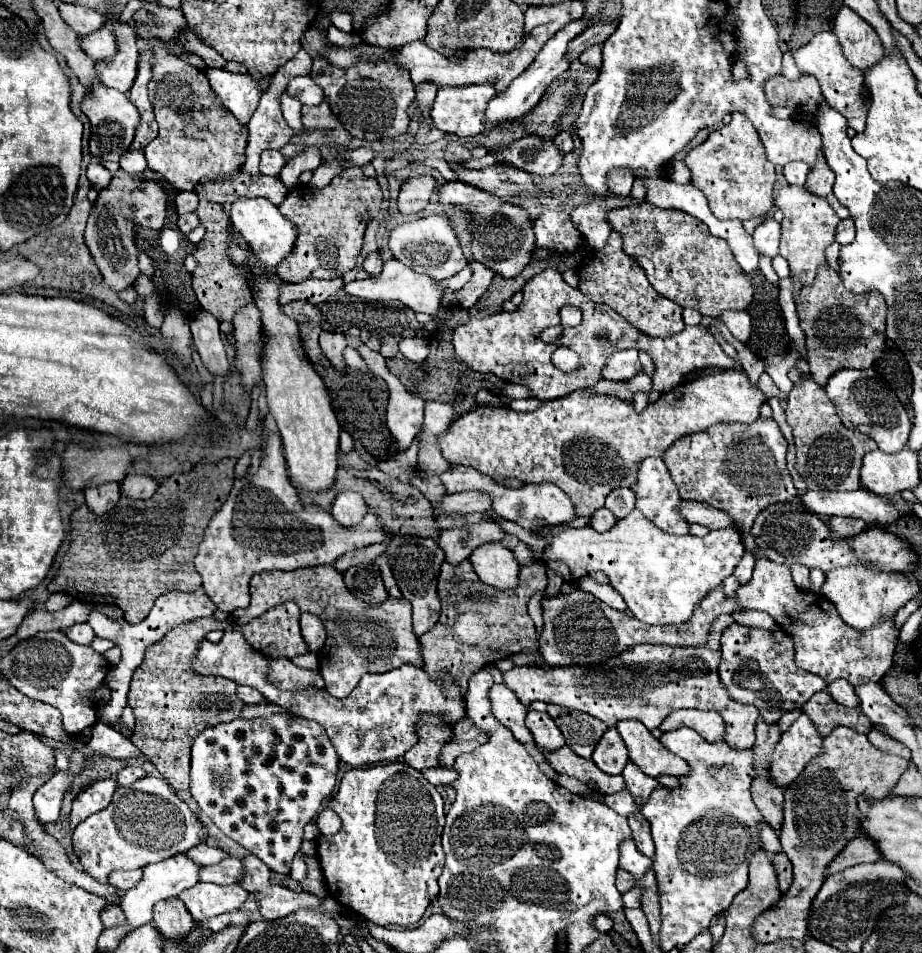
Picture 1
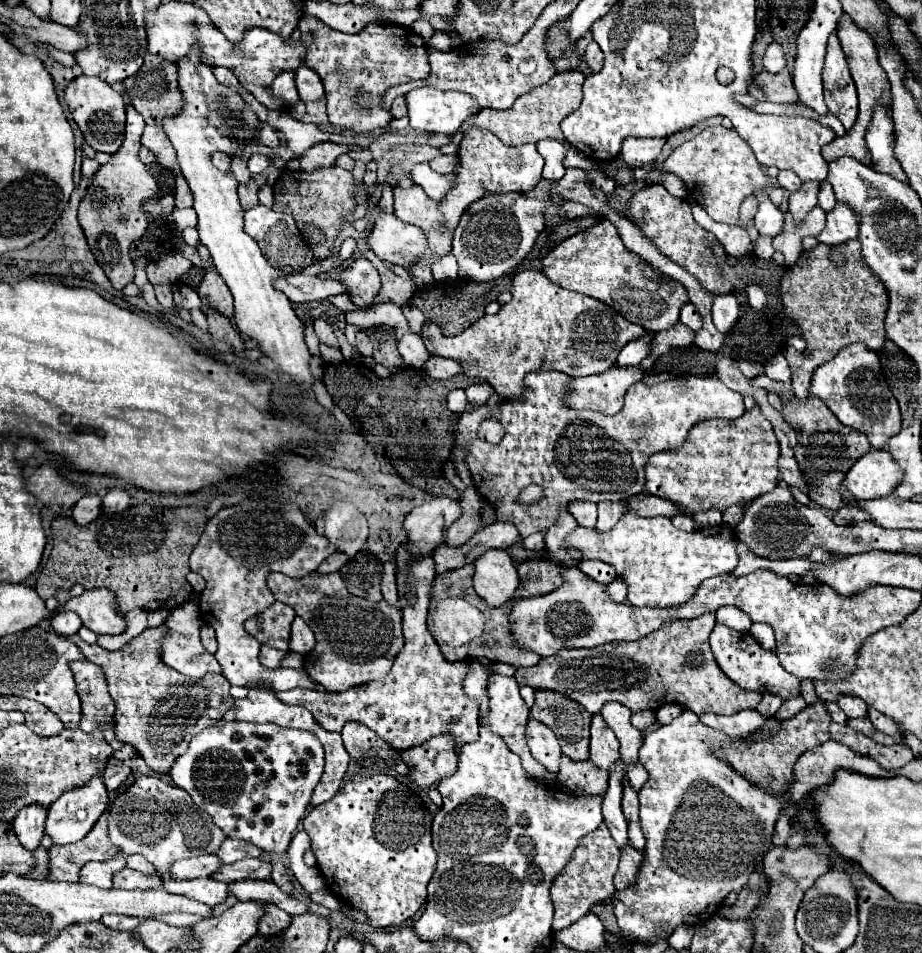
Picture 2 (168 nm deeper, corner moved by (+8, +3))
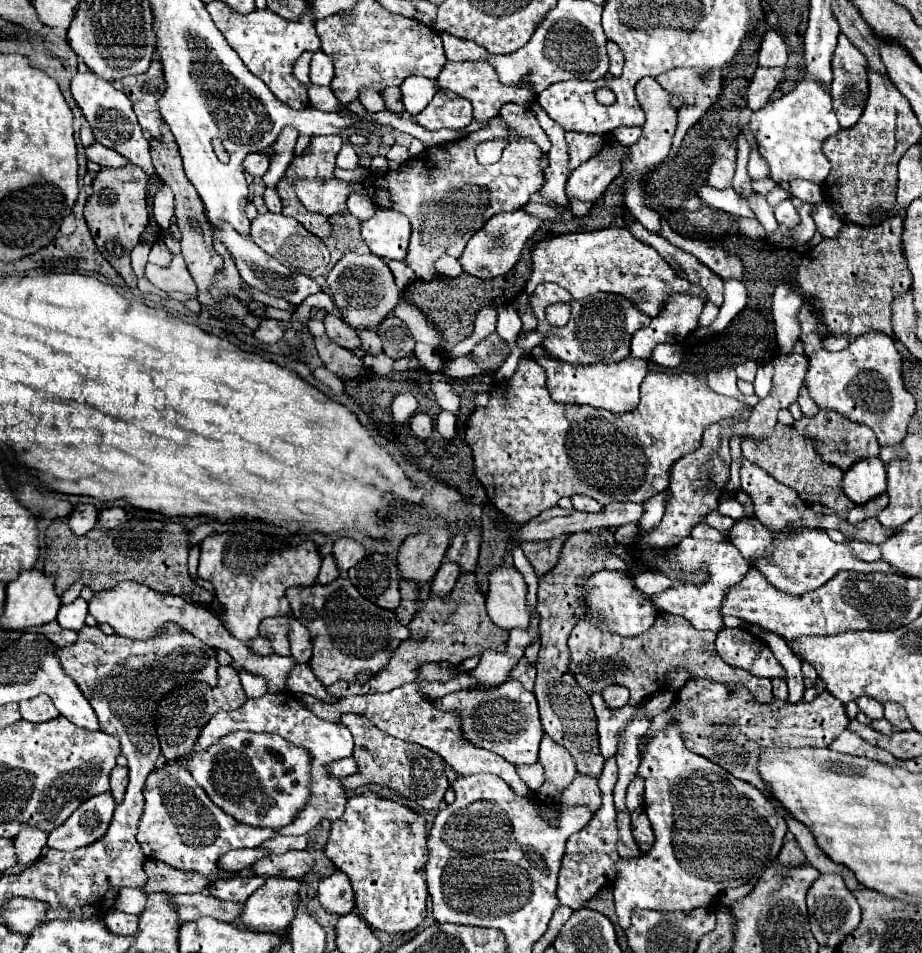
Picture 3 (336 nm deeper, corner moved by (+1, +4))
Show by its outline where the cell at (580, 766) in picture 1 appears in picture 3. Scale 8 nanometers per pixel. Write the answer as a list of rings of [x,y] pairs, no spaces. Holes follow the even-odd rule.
[[[577,774],[575,780],[571,782],[571,786],[563,792],[561,802],[567,806],[583,806],[585,804],[585,806],[591,806],[593,812],[597,812],[597,808],[601,806],[601,792],[599,792],[597,780]]]

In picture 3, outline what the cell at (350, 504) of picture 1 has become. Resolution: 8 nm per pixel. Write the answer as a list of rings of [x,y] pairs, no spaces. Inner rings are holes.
[[[341,538],[333,544],[333,556],[337,560],[339,572],[345,574],[349,568],[353,568],[361,562],[361,558],[365,556],[365,548],[351,538]]]

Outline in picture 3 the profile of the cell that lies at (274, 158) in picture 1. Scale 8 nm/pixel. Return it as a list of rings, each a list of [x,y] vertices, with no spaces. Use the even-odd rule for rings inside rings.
[[[249,154],[243,160],[243,170],[251,176],[263,176],[269,168],[269,156],[265,154]]]

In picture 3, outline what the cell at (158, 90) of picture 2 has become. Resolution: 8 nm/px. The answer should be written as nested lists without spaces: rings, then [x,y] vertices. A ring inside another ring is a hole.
[[[151,62],[149,70],[137,76],[127,76],[121,80],[123,92],[133,102],[133,112],[137,114],[139,124],[145,132],[149,132],[153,138],[161,138],[159,124],[161,114],[157,108],[157,100],[163,94],[163,70],[159,62]]]

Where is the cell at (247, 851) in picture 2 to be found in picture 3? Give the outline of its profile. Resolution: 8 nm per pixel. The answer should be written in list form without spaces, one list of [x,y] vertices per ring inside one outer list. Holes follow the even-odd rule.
[[[277,836],[261,844],[261,848],[269,850],[269,854],[283,854],[287,850],[307,850],[311,846],[311,836]]]

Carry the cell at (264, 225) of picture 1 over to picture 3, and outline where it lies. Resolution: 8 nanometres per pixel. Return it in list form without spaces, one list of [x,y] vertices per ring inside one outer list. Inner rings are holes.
[[[271,212],[265,216],[257,216],[251,222],[251,238],[259,248],[263,248],[269,256],[277,258],[279,262],[283,262],[291,272],[317,278],[327,270],[329,264],[327,246],[315,234],[305,230],[305,226],[299,224],[295,218],[283,214],[271,214]]]

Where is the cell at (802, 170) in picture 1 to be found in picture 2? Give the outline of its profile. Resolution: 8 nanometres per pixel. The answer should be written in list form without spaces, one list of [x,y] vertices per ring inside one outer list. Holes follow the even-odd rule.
[[[780,171],[776,179],[778,179],[780,187],[786,189],[786,191],[796,191],[796,189],[800,189],[800,185],[802,185],[800,177],[794,175],[794,171]]]

